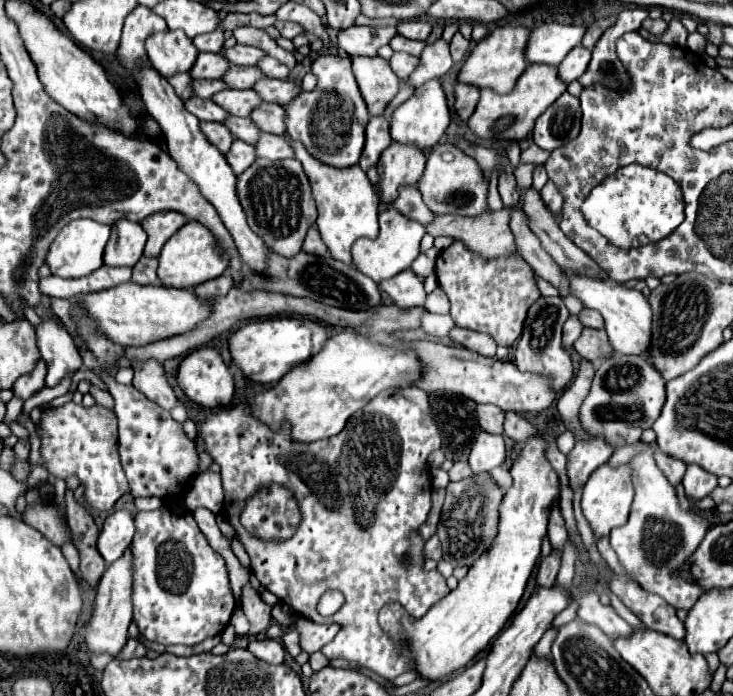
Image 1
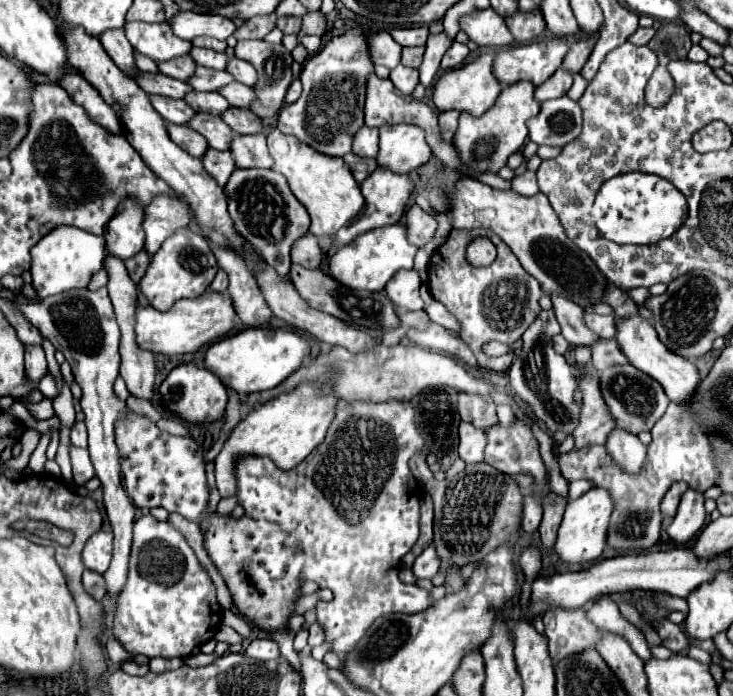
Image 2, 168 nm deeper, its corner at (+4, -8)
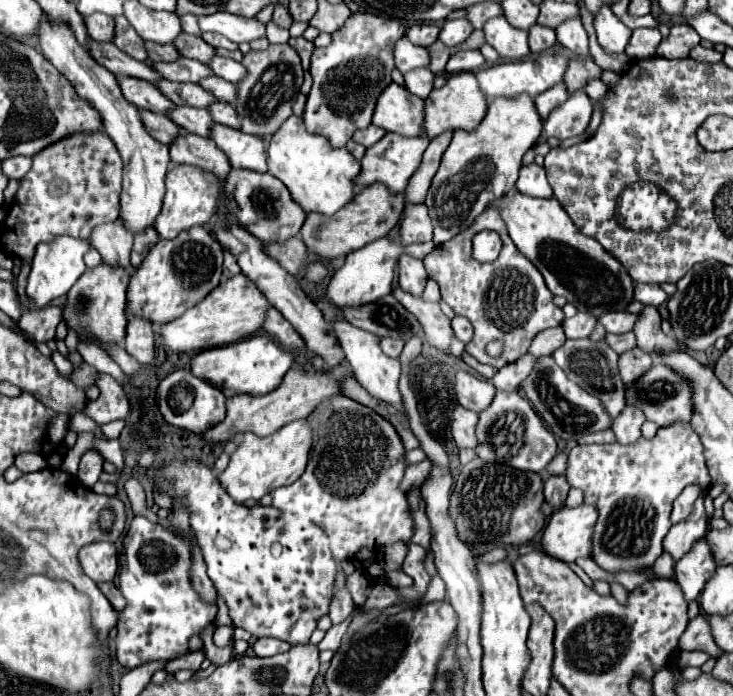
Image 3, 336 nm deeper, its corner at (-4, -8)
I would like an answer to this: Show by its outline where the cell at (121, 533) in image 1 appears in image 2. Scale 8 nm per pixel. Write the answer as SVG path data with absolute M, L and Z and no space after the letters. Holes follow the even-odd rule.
M97 531L95 535L89 537L83 549L83 563L87 569L105 573L109 569L113 555L113 533L111 531Z

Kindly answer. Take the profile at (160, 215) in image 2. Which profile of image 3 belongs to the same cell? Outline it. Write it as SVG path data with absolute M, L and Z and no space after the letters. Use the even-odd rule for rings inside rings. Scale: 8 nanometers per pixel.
M173 165L167 173L167 193L163 199L161 213L155 219L155 229L159 237L163 239L173 239L181 231L191 229L193 225L205 225L215 207L217 207L217 195L213 195L213 183L209 183L209 171L203 171L201 167L191 167L191 165Z

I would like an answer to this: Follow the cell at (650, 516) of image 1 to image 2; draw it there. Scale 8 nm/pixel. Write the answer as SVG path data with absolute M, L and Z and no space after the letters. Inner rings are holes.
M613 429L613 433L607 439L607 453L613 457L613 461L625 473L637 475L639 469L643 467L643 461L645 461L645 455L647 455L647 447L639 441L637 435Z

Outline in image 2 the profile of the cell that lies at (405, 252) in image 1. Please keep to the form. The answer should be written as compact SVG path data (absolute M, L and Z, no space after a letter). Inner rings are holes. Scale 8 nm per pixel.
M393 223L367 231L355 237L345 247L337 249L329 261L329 273L333 273L333 277L339 279L339 283L343 283L345 287L381 291L397 271L413 269L415 253L417 247L407 241L407 227L403 223Z

